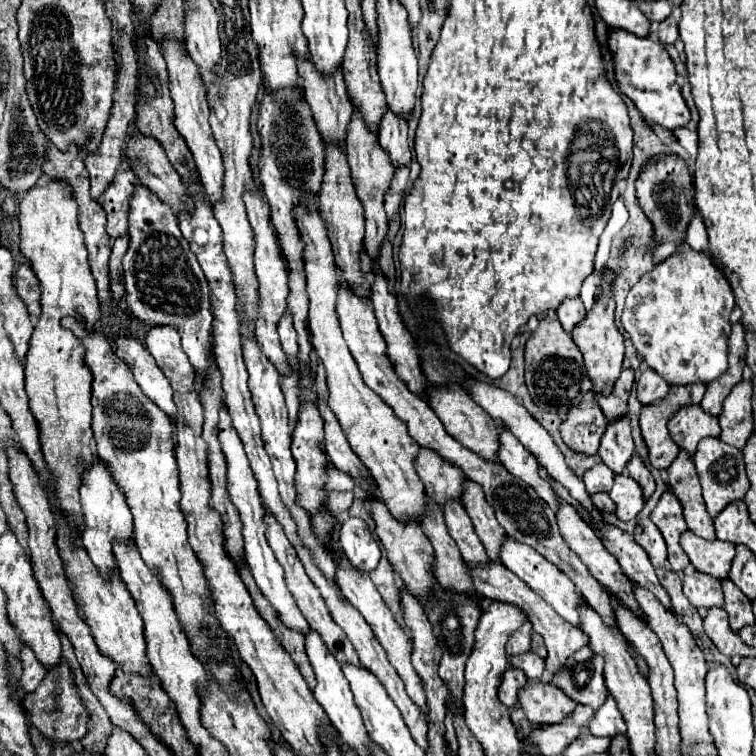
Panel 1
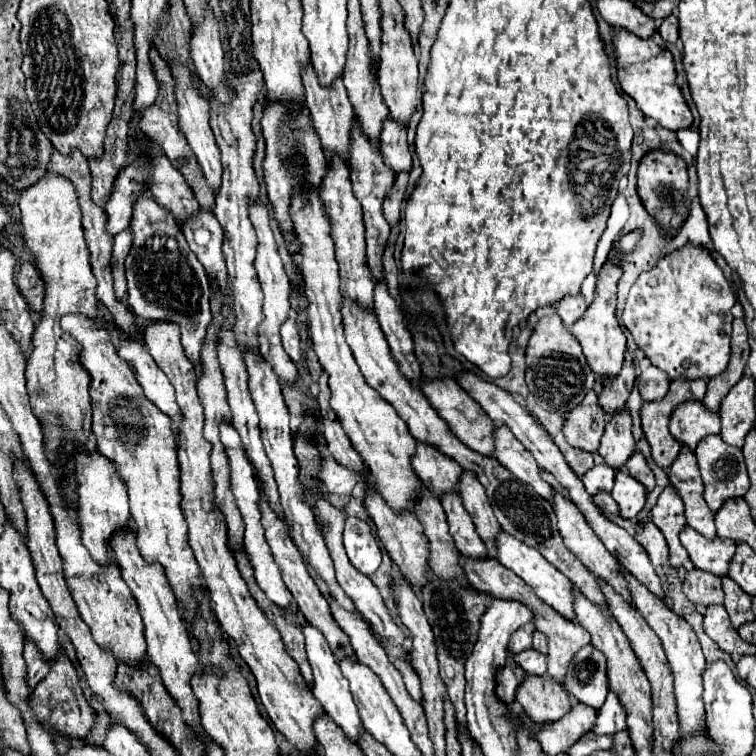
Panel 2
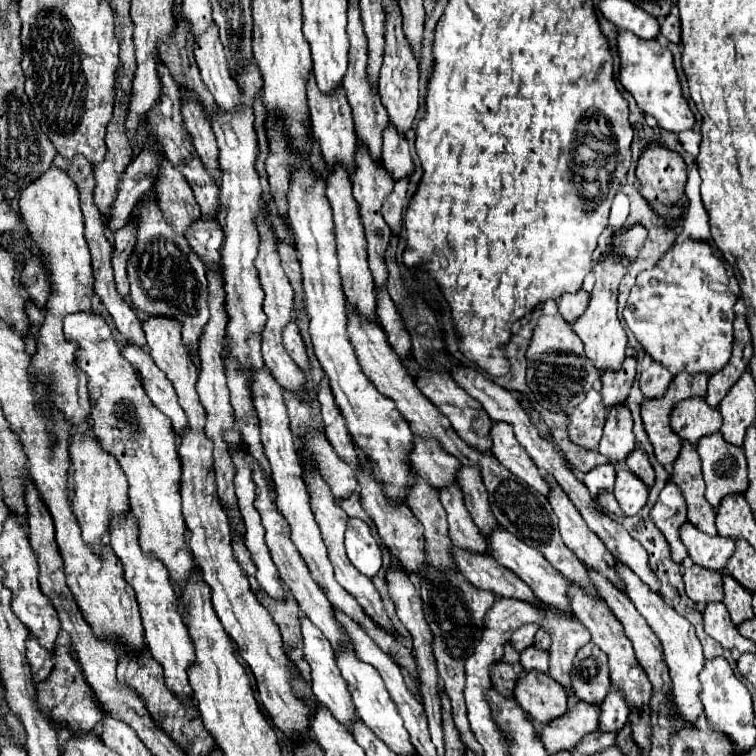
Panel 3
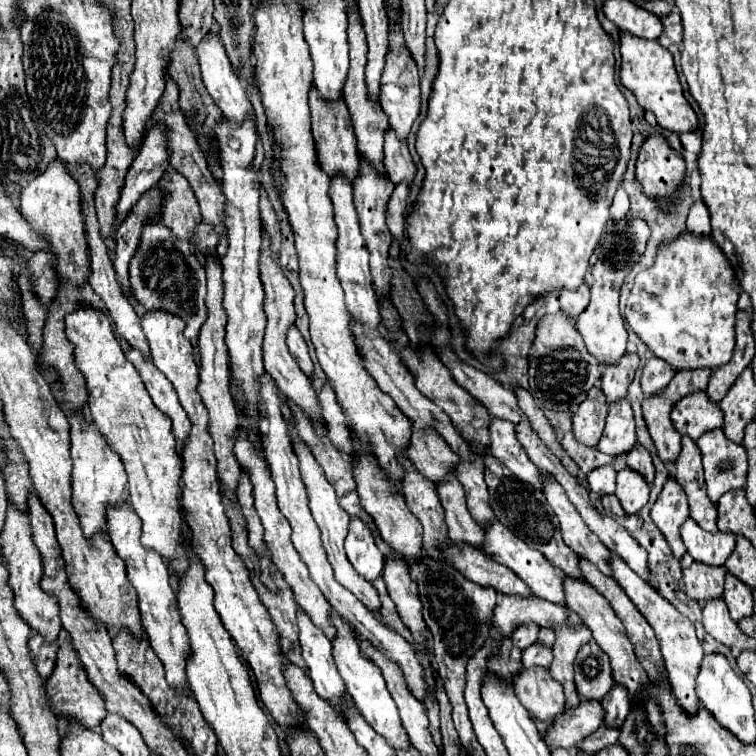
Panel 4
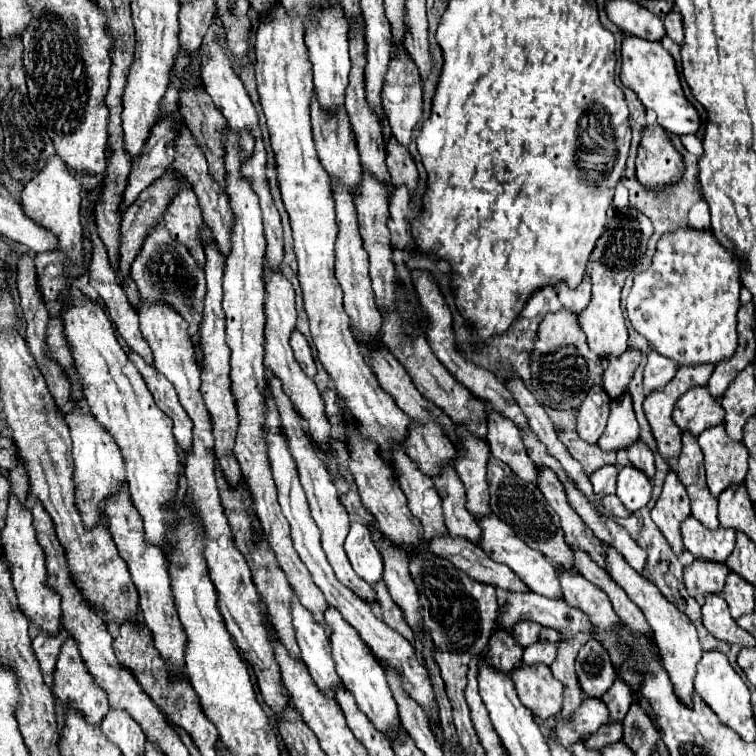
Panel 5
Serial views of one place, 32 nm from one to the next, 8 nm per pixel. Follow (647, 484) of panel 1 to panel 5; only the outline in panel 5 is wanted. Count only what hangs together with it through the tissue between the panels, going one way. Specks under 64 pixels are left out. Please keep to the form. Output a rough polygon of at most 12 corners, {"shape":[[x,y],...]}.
{"shape":[[644,442],[626,448],[630,464],[654,478],[654,452]]}

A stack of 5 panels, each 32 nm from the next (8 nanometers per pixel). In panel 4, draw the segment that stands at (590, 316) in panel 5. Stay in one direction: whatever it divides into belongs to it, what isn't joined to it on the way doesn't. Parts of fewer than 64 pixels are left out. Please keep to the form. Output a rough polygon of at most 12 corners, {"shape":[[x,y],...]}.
{"shape":[[608,220],[588,284],[560,290],[588,352],[612,364],[628,332],[622,282],[644,254],[650,226]]}

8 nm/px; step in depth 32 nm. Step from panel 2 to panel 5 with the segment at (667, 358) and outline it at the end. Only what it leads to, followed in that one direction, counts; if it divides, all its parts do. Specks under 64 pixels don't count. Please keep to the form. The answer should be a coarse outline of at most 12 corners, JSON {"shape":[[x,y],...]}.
{"shape":[[712,230],[660,238],[626,298],[682,364],[738,348],[740,258]]}

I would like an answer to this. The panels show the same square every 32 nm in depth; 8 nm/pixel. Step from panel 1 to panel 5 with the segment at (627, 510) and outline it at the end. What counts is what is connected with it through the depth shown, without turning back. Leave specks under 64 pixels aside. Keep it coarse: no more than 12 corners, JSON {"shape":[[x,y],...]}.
{"shape":[[626,464],[618,472],[616,496],[630,512],[652,498],[652,480]]}

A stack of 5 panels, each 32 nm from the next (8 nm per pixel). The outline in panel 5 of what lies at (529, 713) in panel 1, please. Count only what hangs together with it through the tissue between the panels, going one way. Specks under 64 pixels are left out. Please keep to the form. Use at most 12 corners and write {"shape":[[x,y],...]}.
{"shape":[[546,664],[510,672],[524,706],[538,718],[562,708],[562,684]]}

